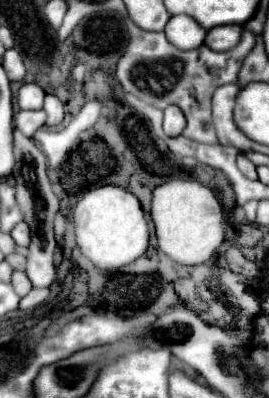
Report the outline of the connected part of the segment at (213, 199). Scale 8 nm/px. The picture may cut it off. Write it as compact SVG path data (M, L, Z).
M171 179L153 191L151 219L155 223L159 249L181 265L201 265L209 261L225 239L223 207L213 189L199 181Z

